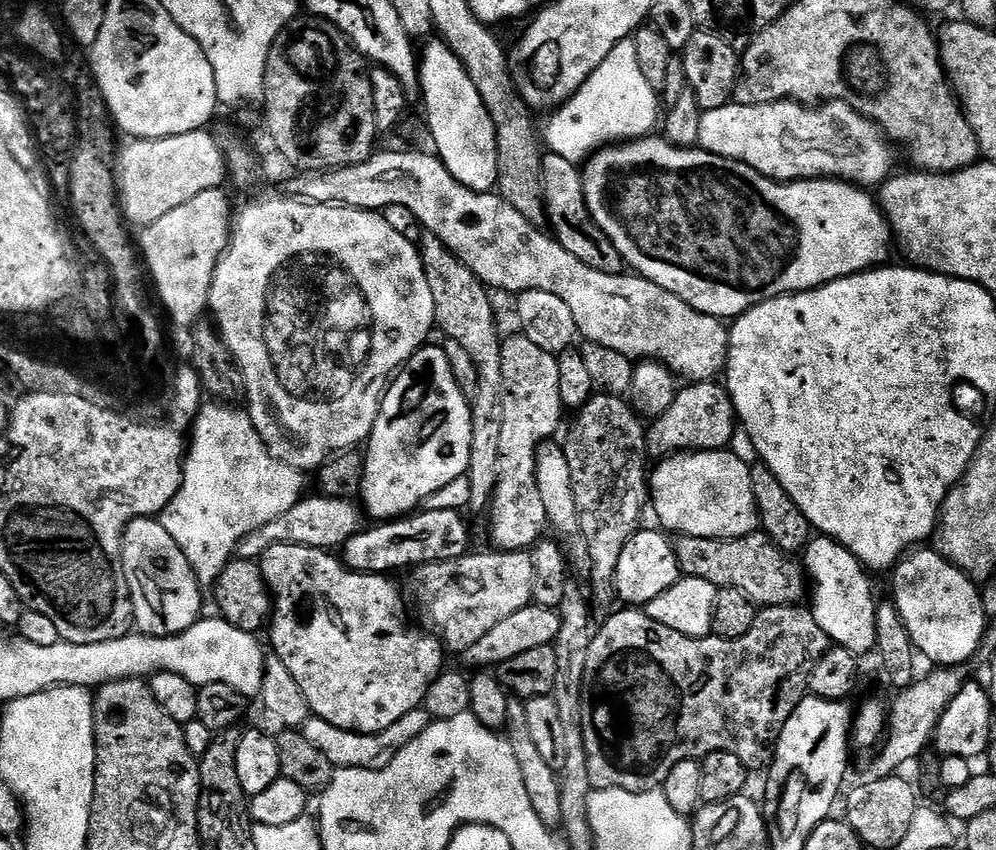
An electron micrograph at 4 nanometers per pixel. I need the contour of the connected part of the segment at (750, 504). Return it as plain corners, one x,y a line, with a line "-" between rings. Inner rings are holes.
731,450
678,452
657,464
650,472
650,508
656,511
661,529
694,538
729,540
749,536
760,528
750,482
752,469

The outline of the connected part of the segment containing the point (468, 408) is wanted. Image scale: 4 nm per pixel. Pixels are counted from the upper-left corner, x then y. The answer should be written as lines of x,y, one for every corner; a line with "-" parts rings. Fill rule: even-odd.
443,347
419,348
404,367
396,373
384,393
380,413
366,441
364,477
360,483
359,499
364,500
373,521
387,522
415,513
426,498
435,491
467,473
470,466
470,434
472,433
472,405
469,397
462,394
450,370
450,358
446,358

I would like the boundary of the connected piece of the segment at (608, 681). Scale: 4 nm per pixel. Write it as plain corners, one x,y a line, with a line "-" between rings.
783,604
773,608
760,608
752,629
740,638
728,640
715,634
702,638
690,638
686,634
678,634
678,630
670,630
670,626
662,626
662,622
654,622
647,611
628,606
625,612
616,612
604,625
595,629
590,650
586,654
586,672
582,678
582,738
586,744
589,778
593,789
621,788
627,792
655,792
666,782
666,774
678,766
678,762
700,760
706,754
725,752
738,754
742,762
750,770
767,769
776,753
776,743
780,737
782,726
786,726
786,718
794,714
798,702
802,702
808,692
810,674
830,647
826,633
815,622
815,616
807,607
795,604

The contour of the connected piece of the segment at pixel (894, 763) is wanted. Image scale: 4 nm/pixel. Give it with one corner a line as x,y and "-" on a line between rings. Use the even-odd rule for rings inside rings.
936,666
931,669
929,676
917,679
907,688
899,689
897,698
890,704
887,713
886,739
879,745
880,753
876,761
868,768
871,779
884,779
887,776
899,773
903,764
910,765
916,762
929,744
933,741
934,733
946,706
954,702
958,690
969,683
968,668
964,666
-
888,740
888,741
887,741

